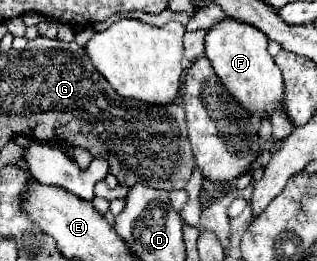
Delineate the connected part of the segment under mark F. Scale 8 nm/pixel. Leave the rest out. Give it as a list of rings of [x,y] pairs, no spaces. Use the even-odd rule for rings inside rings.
[[[223,19],[215,23],[205,35],[205,55],[211,61],[215,73],[225,83],[227,91],[251,113],[273,113],[283,109],[283,79],[273,57],[267,53],[269,39],[263,31],[237,19]]]

